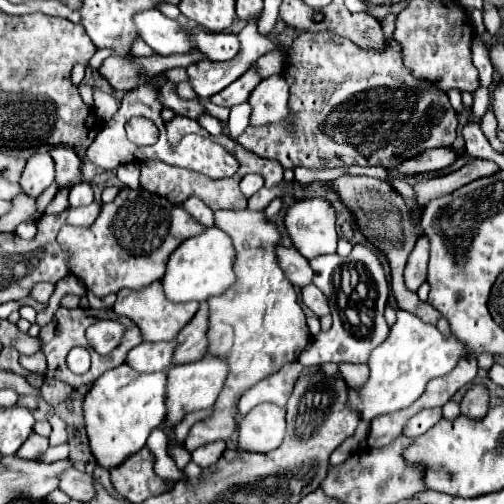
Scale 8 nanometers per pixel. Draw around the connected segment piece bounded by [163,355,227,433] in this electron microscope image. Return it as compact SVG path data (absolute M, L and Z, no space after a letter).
M207 355L195 363L171 367L167 371L167 419L163 421L163 431L171 433L175 429L175 425L179 421L183 421L183 417L187 413L211 409L217 401L217 395L223 387L225 377L227 377L227 363L223 363L221 359L215 359L211 355Z

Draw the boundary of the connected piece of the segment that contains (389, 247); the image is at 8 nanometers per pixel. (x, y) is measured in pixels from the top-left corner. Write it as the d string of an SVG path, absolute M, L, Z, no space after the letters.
M343 175L335 181L331 181L329 187L335 193L339 193L343 203L355 213L355 219L357 219L361 231L365 233L367 241L371 241L379 251L383 251L387 255L389 265L391 265L391 289L393 289L393 295L397 299L399 309L409 311L413 315L419 315L419 319L435 325L439 321L439 311L433 309L429 303L421 301L417 297L417 293L411 293L403 283L403 269L405 269L407 257L409 257L411 249L415 247L415 241L421 235L421 229L415 227L409 219L409 209L407 209L403 197L395 189L391 189L385 181L379 181L379 179L373 179L373 177Z

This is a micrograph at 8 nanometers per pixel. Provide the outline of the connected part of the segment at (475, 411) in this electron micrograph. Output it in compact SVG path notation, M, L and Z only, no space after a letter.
M485 385L469 387L461 401L461 413L471 419L477 419L483 417L487 409L489 409L489 389Z

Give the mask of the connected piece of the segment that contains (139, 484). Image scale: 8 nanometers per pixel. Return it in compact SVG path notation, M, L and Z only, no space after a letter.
M147 447L131 455L131 459L111 471L111 483L115 491L129 503L143 503L151 495L165 493L165 483L159 475L155 475L153 463L155 457Z

